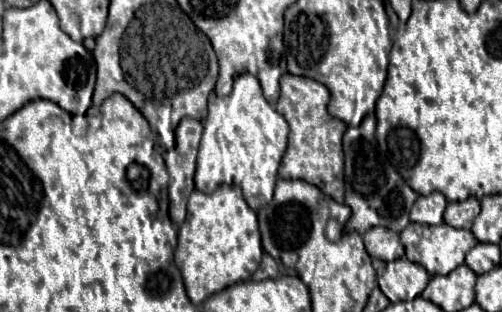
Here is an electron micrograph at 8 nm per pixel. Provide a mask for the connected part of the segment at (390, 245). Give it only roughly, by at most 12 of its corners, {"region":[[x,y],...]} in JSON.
{"region":[[384,226],[364,234],[364,246],[376,260],[402,256],[398,234]]}

